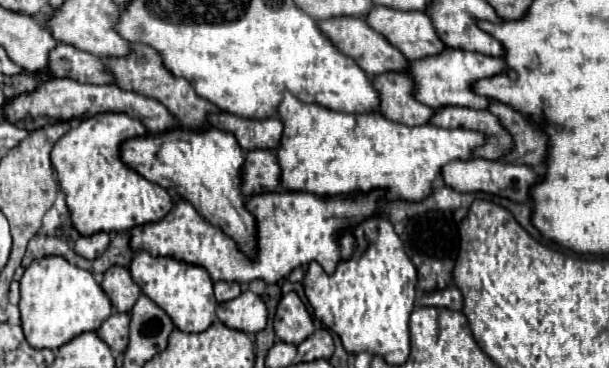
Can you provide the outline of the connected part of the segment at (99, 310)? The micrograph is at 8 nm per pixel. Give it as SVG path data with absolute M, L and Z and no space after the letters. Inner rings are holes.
M42 257L34 259L20 279L20 313L28 345L56 351L80 333L96 331L110 317L112 305L90 271L70 265L64 257Z

